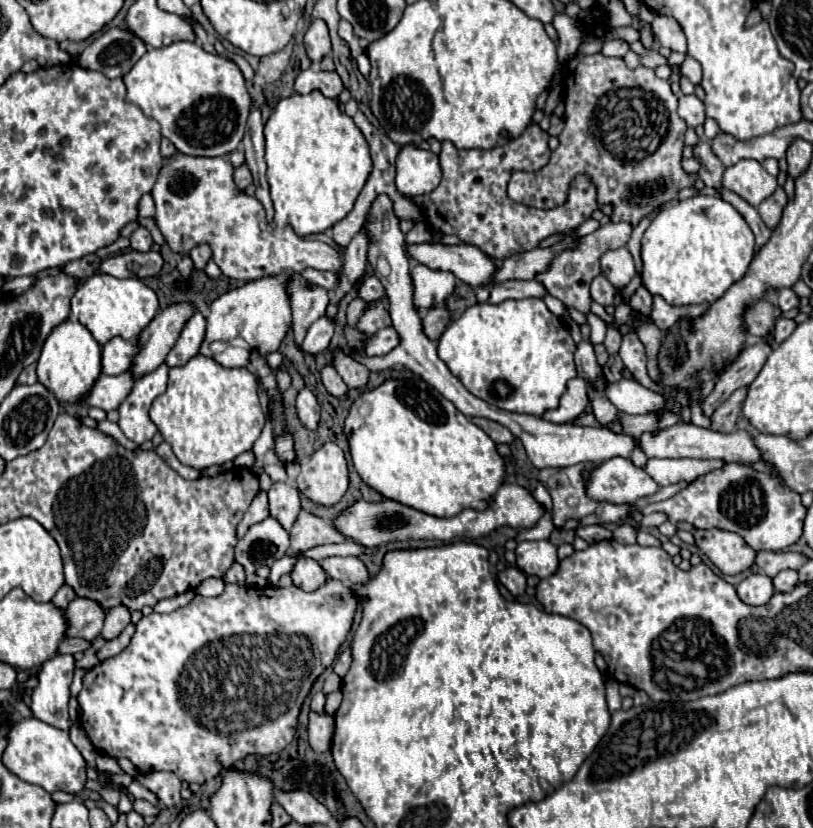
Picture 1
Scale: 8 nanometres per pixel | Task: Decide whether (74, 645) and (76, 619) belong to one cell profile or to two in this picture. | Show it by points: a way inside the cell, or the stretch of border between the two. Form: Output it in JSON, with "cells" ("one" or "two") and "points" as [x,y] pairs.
{"cells":"two","points":[[66,639],[82,638],[83,640],[87,640],[87,642],[90,643]]}

